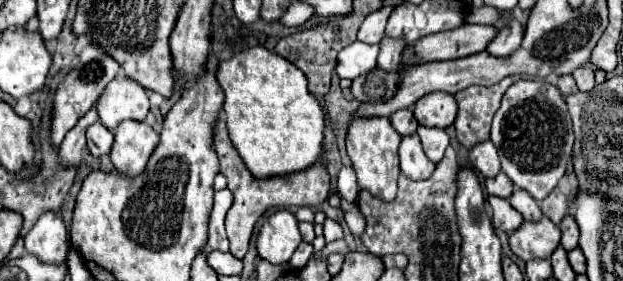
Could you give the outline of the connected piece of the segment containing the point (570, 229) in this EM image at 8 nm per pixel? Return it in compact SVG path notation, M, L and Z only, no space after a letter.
M567 214L563 220L561 220L561 224L559 224L559 228L561 228L561 246L569 252L569 250L573 250L577 244L579 244L579 228L577 228L577 224L575 224L575 220L571 218L571 214Z

